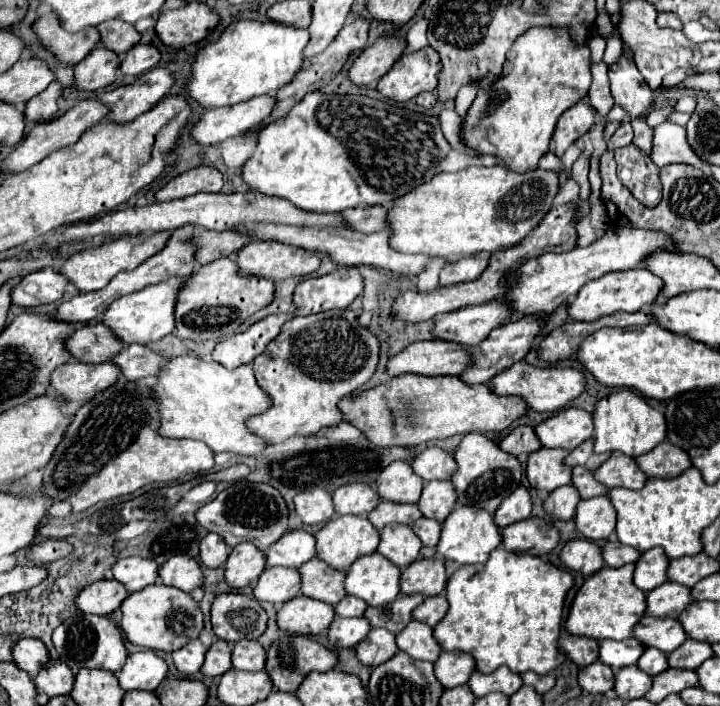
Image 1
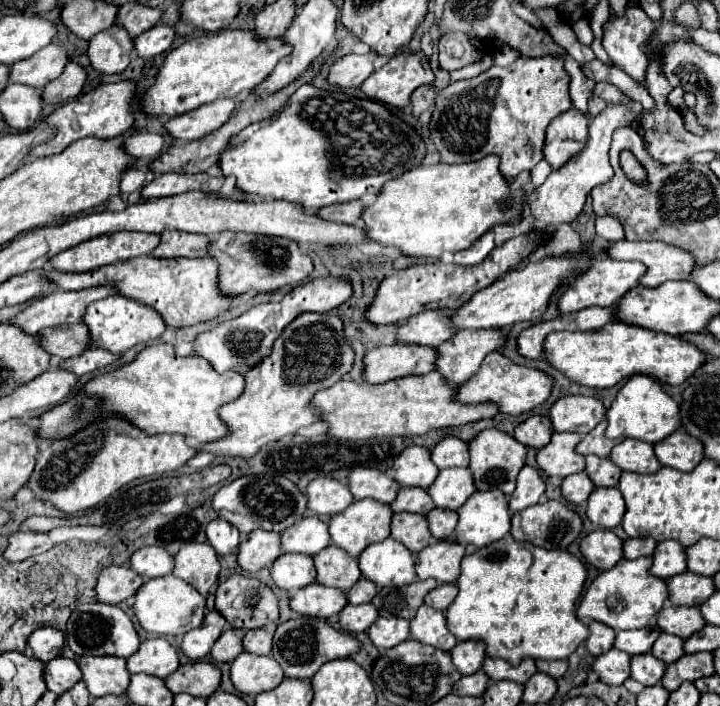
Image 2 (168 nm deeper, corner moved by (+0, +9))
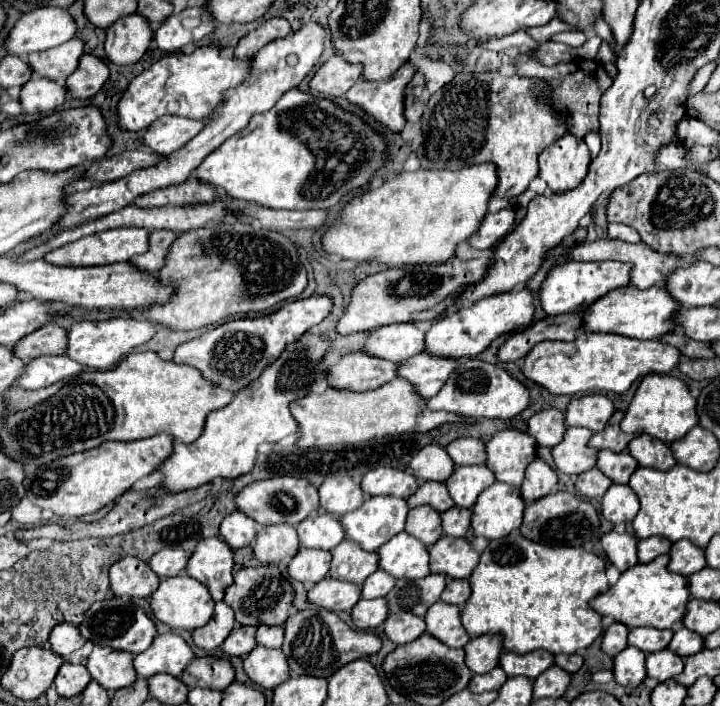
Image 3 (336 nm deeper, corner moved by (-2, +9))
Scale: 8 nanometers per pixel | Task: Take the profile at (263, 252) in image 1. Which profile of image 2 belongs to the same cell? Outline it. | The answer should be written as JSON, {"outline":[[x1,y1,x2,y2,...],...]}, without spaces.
{"outline":[[225,231,213,239,209,253,219,261,219,287,229,295,243,295,247,291,277,291,285,285,295,287,313,271,313,259,303,253,295,241,283,237]]}

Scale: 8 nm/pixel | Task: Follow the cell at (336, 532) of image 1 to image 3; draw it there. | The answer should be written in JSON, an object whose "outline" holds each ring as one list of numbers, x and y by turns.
{"outline":[[383,495,369,497,359,509,341,517,345,537,367,551,377,551,405,529,409,505,405,499]]}

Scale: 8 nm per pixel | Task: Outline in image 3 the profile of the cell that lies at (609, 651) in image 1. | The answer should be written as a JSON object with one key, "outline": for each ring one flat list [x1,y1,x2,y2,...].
{"outline":[[637,627,629,631,629,645,639,647,645,653,661,651,671,643,673,631,671,629,651,629,651,627]]}

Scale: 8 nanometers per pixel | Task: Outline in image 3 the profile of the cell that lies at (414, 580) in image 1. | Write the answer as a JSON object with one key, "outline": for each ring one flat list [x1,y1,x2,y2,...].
{"outline":[[443,535,429,547,431,573,445,573,453,579,467,579,479,563,479,553,467,539]]}

